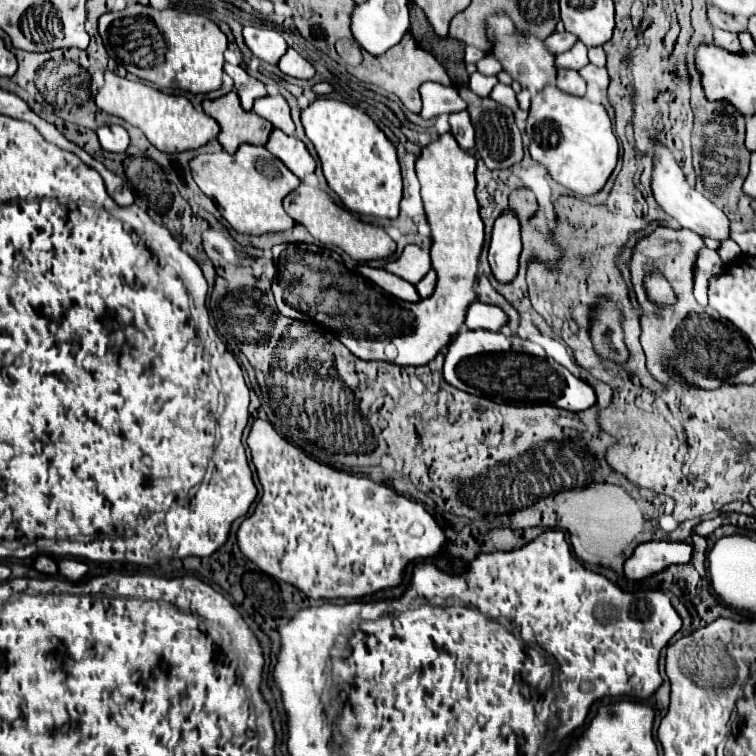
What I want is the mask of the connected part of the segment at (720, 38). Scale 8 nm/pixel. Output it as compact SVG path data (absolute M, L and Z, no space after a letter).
M713 29L713 41L717 41L717 45L725 47L725 49L731 51L731 53L739 53L739 51L741 51L741 45L739 45L735 33L721 31L721 29Z

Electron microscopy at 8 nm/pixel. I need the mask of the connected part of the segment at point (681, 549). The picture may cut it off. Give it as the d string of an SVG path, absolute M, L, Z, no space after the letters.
M641 543L625 563L625 577L627 581L641 581L645 577L665 571L669 565L687 563L691 559L691 551L693 547L687 543Z

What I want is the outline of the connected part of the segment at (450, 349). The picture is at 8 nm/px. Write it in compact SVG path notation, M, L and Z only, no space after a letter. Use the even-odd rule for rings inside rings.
M487 329L459 331L447 345L443 377L449 385L507 405L555 405L567 411L583 411L595 403L595 391L571 371L563 371L557 361L547 357L541 345L517 335L489 333ZM567 377L567 381L563 381Z

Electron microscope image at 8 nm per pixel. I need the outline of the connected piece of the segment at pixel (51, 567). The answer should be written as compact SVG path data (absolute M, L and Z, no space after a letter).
M39 555L33 563L33 567L43 573L43 575L57 575L57 563L53 557L45 557L45 555Z

